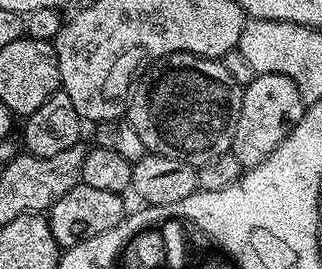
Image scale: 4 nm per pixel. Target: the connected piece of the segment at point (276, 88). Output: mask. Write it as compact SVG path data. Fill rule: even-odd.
M276 73L255 75L242 93L240 117L236 121L230 151L244 169L260 165L301 121L306 108L300 89L296 89L296 81Z

